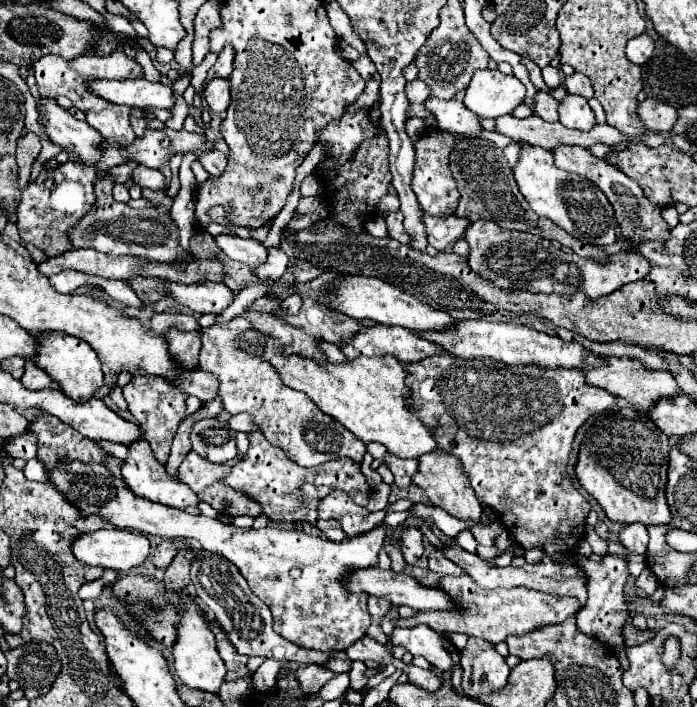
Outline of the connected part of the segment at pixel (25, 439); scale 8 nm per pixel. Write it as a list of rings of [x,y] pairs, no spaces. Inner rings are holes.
[[[27,430],[25,434],[17,434],[7,438],[5,446],[3,446],[13,458],[37,458],[37,438],[31,438],[31,430]]]

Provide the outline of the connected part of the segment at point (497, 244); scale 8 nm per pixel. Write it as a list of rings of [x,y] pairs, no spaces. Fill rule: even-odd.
[[[477,220],[465,230],[465,240],[469,242],[469,266],[489,282],[499,288],[517,288],[543,294],[573,294],[585,292],[589,298],[599,298],[611,294],[627,282],[643,280],[649,272],[647,260],[635,252],[619,252],[609,256],[607,264],[597,264],[585,260],[577,254],[567,254],[557,250],[549,240],[525,232],[503,230],[493,220]]]

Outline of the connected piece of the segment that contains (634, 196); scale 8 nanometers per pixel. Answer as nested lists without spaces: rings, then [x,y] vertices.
[[[559,146],[559,148],[551,150],[551,154],[555,160],[555,166],[559,166],[567,172],[581,174],[603,190],[603,194],[609,198],[609,202],[615,210],[615,218],[619,222],[621,234],[627,240],[641,244],[645,238],[649,238],[649,240],[667,240],[669,238],[669,234],[667,234],[669,226],[661,218],[661,208],[653,208],[653,204],[643,196],[643,190],[639,188],[639,184],[635,180],[631,180],[629,176],[625,176],[617,166],[607,164],[605,160],[593,156],[587,148],[581,148],[581,146]]]

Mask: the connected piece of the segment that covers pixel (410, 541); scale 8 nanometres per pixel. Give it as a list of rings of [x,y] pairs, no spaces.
[[[405,528],[401,532],[401,552],[407,564],[415,564],[415,560],[423,554],[423,534],[419,528]]]

